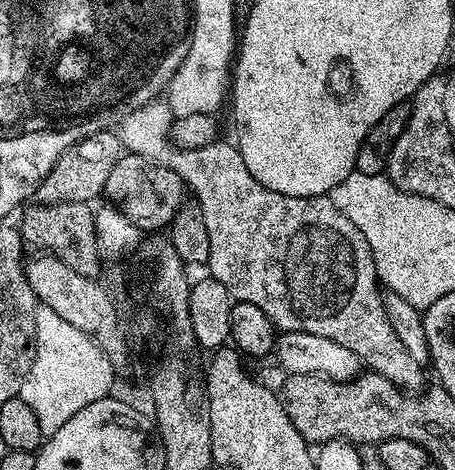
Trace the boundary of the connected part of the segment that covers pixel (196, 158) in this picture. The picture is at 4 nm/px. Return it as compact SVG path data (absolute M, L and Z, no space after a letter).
M169 102L146 103L120 120L120 138L129 154L172 169L189 192L191 189L194 193L208 229L211 250L209 274L228 288L237 302L251 303L264 309L279 332L299 331L328 337L328 341L336 341L336 345L352 349L363 365L384 376L395 388L407 393L421 392L423 364L414 359L404 345L400 345L400 337L396 337L396 329L392 329L380 290L378 270L360 229L356 229L356 225L352 225L352 221L348 221L348 217L344 217L344 213L340 213L327 196L288 197L260 185L260 181L248 173L242 154L233 142L219 141L204 145L204 149L180 149L170 140L171 122Z

